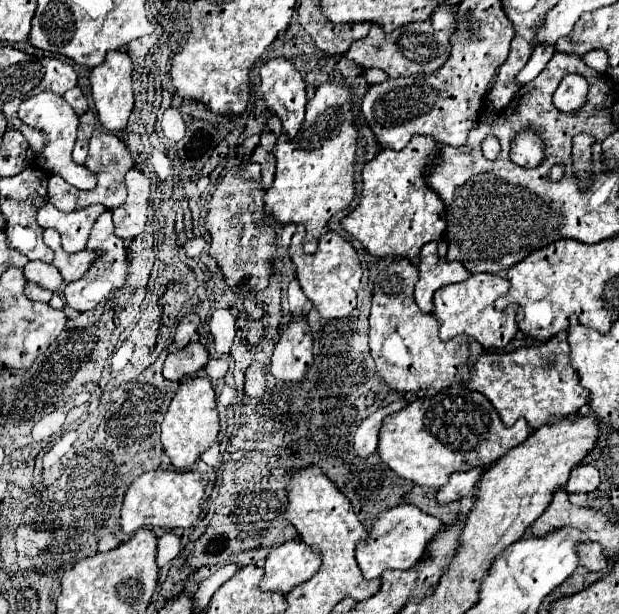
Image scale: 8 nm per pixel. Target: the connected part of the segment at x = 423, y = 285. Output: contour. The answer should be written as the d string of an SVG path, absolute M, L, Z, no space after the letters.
M431 241L421 249L421 263L419 263L419 281L415 285L415 301L423 313L433 311L433 293L451 283L465 281L471 273L455 261L441 259L437 255L437 243Z

